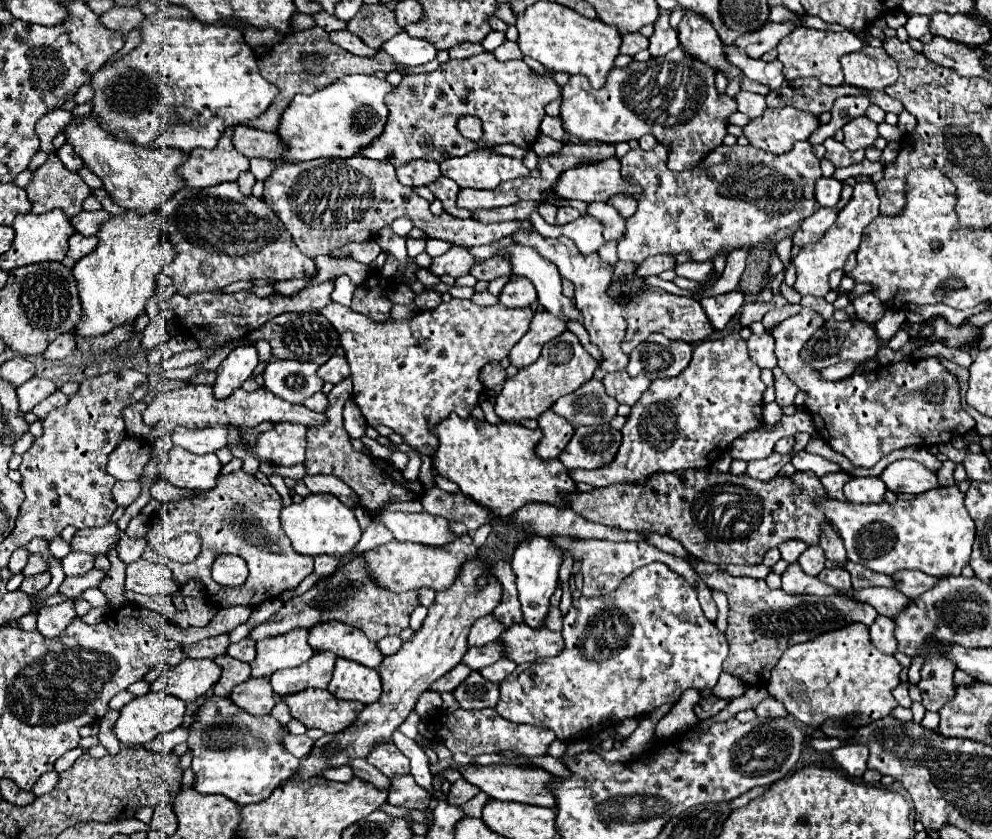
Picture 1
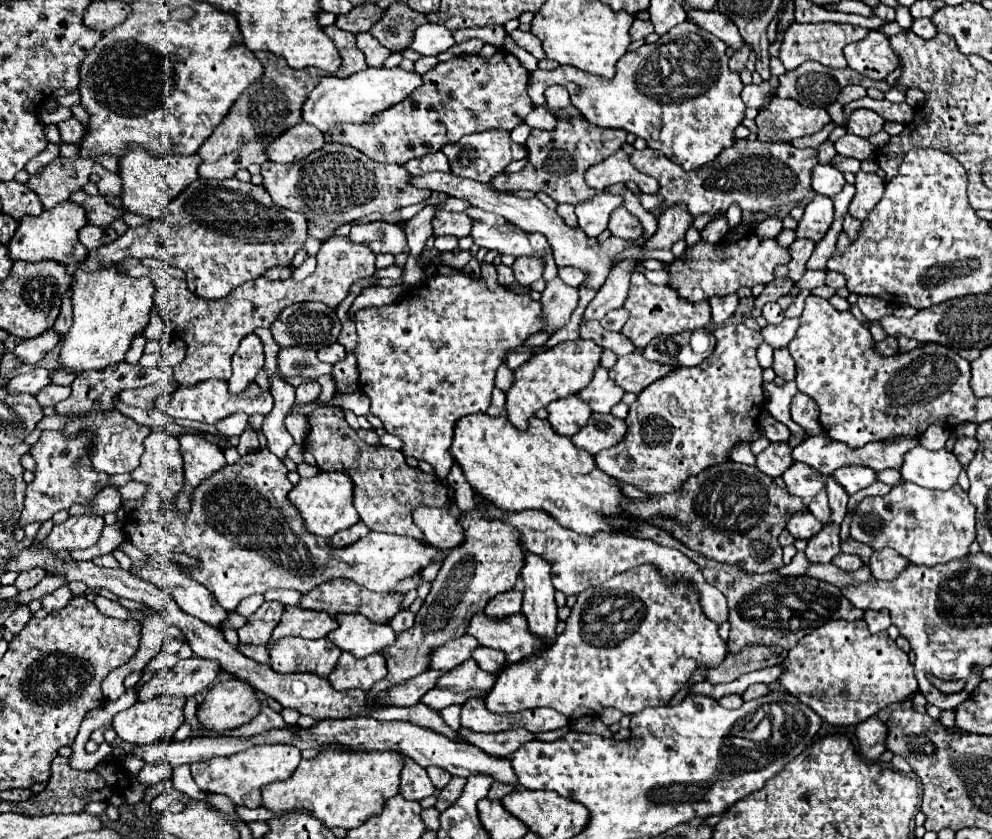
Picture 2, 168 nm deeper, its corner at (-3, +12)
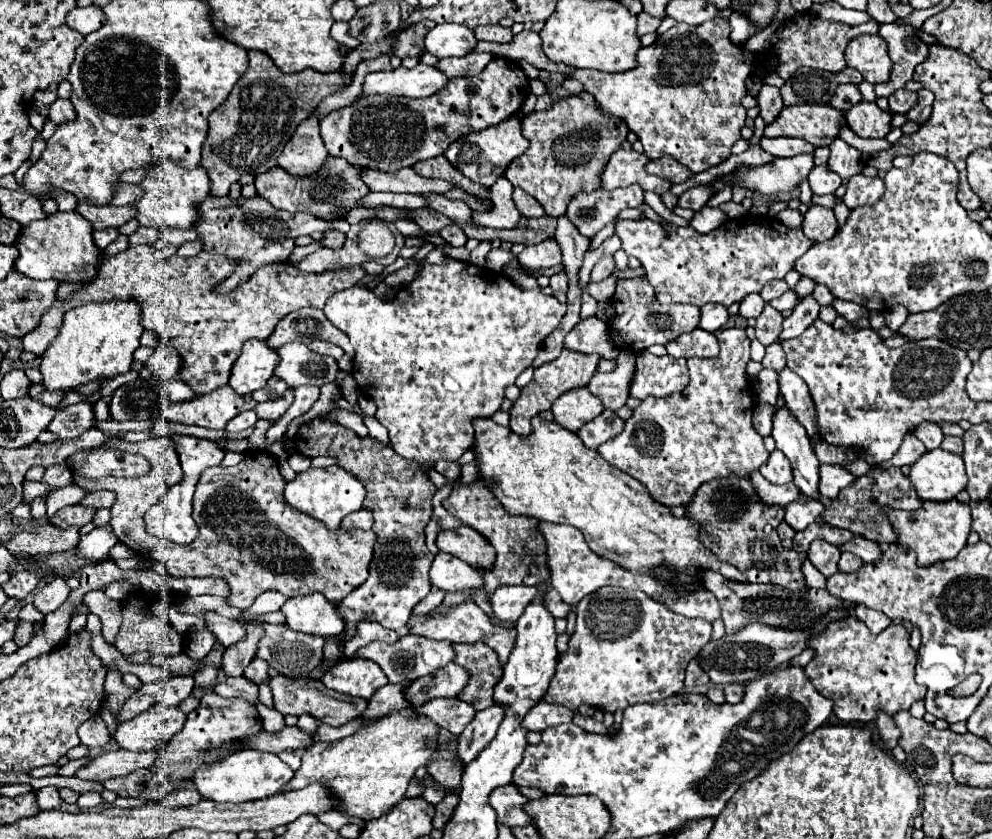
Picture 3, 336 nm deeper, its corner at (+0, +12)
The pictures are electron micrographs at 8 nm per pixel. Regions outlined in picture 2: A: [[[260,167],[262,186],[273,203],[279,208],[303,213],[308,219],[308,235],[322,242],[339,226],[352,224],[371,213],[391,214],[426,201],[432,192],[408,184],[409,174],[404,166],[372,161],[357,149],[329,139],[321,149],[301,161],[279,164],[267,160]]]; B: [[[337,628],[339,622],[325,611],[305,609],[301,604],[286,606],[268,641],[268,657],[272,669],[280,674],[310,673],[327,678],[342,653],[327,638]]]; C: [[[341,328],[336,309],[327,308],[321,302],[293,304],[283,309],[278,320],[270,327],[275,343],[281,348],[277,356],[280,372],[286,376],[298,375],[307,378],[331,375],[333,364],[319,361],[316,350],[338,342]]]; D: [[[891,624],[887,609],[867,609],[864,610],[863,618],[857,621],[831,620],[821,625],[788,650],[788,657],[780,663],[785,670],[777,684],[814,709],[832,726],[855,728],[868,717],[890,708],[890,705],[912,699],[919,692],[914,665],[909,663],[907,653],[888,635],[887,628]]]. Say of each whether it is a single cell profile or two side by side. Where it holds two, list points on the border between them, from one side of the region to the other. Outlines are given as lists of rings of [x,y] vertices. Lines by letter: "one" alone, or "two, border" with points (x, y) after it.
A: one
B: two, border (326, 638), (285, 636), (269, 646)
C: two, border (281, 348), (295, 345), (315, 350)
D: two, border (863, 618), (862, 620), (872, 633), (881, 630), (886, 631)

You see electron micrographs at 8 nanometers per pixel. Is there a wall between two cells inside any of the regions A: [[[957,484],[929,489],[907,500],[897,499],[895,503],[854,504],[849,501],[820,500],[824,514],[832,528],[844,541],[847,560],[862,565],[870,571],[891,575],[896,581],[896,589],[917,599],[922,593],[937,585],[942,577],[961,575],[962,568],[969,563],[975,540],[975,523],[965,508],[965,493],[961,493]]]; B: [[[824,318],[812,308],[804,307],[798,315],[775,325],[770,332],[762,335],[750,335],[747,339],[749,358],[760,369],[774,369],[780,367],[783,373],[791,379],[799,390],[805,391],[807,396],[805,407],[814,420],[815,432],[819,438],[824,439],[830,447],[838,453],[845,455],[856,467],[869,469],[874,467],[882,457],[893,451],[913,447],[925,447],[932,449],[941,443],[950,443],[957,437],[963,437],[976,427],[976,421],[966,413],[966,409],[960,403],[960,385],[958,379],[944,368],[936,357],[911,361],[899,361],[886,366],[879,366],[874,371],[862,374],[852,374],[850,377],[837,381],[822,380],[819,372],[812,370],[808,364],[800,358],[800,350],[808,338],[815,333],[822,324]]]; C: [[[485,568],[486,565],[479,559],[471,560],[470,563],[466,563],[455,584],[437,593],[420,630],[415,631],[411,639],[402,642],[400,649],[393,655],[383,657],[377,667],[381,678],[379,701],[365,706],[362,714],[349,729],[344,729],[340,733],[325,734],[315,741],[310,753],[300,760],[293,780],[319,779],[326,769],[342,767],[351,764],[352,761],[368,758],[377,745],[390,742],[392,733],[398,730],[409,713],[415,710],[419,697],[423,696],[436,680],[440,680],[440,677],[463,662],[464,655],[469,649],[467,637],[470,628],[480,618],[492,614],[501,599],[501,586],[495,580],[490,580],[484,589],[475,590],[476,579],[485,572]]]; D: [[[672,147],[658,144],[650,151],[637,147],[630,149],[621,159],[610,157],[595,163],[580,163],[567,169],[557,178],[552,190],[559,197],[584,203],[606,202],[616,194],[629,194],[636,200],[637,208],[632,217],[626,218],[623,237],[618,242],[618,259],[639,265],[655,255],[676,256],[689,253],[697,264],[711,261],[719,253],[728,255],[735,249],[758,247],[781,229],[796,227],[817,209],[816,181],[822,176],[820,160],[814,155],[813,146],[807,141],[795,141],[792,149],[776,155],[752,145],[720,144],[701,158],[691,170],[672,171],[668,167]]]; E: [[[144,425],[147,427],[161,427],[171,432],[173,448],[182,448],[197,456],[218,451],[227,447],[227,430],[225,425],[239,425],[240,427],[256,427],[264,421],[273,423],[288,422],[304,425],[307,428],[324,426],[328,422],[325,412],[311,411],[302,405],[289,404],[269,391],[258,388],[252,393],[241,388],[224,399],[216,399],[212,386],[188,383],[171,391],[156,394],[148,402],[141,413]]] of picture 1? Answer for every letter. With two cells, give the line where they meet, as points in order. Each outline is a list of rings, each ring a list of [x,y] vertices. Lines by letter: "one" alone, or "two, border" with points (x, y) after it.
A: two, border (892, 575), (905, 569), (917, 569), (941, 577)
B: two, border (770, 332), (774, 345), (772, 353), (776, 359), (777, 366)
C: one
D: two, border (619, 159), (620, 176), (640, 191), (631, 195)
E: two, border (224, 427), (176, 427), (170, 431)

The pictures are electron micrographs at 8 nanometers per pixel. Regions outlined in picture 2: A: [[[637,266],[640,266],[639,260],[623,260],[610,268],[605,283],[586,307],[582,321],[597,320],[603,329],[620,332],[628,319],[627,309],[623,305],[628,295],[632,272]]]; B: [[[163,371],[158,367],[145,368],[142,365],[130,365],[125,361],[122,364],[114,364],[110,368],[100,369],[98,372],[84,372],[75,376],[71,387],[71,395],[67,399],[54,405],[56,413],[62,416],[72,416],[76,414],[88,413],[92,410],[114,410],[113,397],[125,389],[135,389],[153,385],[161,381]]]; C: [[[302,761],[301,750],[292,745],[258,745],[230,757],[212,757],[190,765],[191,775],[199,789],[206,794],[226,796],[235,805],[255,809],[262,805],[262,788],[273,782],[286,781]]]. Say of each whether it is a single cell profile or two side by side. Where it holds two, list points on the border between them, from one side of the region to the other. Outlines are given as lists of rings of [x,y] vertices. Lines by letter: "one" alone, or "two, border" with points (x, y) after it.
A: two, border (622, 307), (610, 310), (600, 321)
B: one
C: one

